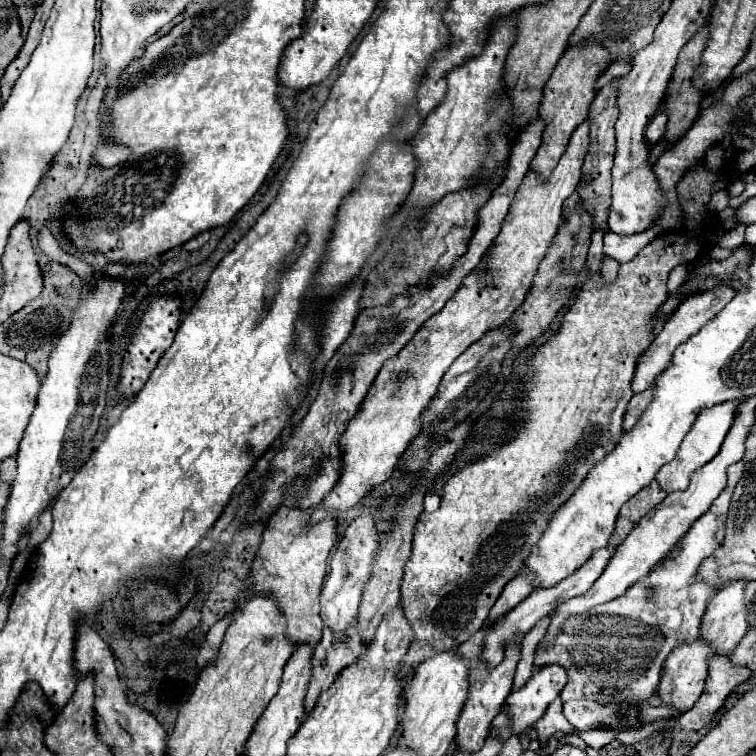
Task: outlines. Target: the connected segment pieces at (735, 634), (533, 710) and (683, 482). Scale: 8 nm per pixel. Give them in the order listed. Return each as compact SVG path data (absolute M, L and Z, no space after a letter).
M747 579L725 583L707 605L701 623L701 637L711 639L715 651L733 651L749 629L749 611L745 603L747 583Z
M553 663L553 665L547 665L539 671L533 673L533 677L517 691L513 691L509 697L507 697L507 713L511 715L511 721L513 721L513 733L521 733L523 729L531 727L549 707L551 701L555 701L559 697L559 691L563 691L563 687L567 685L567 671Z
M735 399L735 401L725 401L725 403L719 403L719 405L715 405L715 407L703 409L703 411L697 415L697 419L695 419L695 423L691 425L689 433L685 435L685 439L683 439L683 443L681 443L681 447L679 447L675 459L673 459L671 463L667 463L667 465L657 473L657 477L655 477L655 479L659 481L659 485L661 485L663 491L667 491L667 493L671 493L671 491L685 491L687 485L689 485L691 473L693 473L695 469L703 467L705 463L709 463L709 461L719 453L721 443L723 443L723 439L727 437L731 425L733 425L733 421L735 421L737 407L739 407L739 401Z

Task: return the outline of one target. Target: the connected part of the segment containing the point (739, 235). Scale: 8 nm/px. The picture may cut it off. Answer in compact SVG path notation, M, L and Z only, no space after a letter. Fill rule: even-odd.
M739 223L735 229L725 231L725 233L719 237L717 247L725 247L725 249L735 249L735 247L739 247L741 243L745 243L745 229L747 229L747 225L745 225L745 223Z

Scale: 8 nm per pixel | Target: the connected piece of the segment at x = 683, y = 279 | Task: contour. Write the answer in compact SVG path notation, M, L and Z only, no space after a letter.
M679 265L675 271L671 271L671 273L669 273L667 289L669 289L671 293L677 293L677 291L679 291L679 287L687 283L687 279L689 279L689 277L687 277L687 265Z

